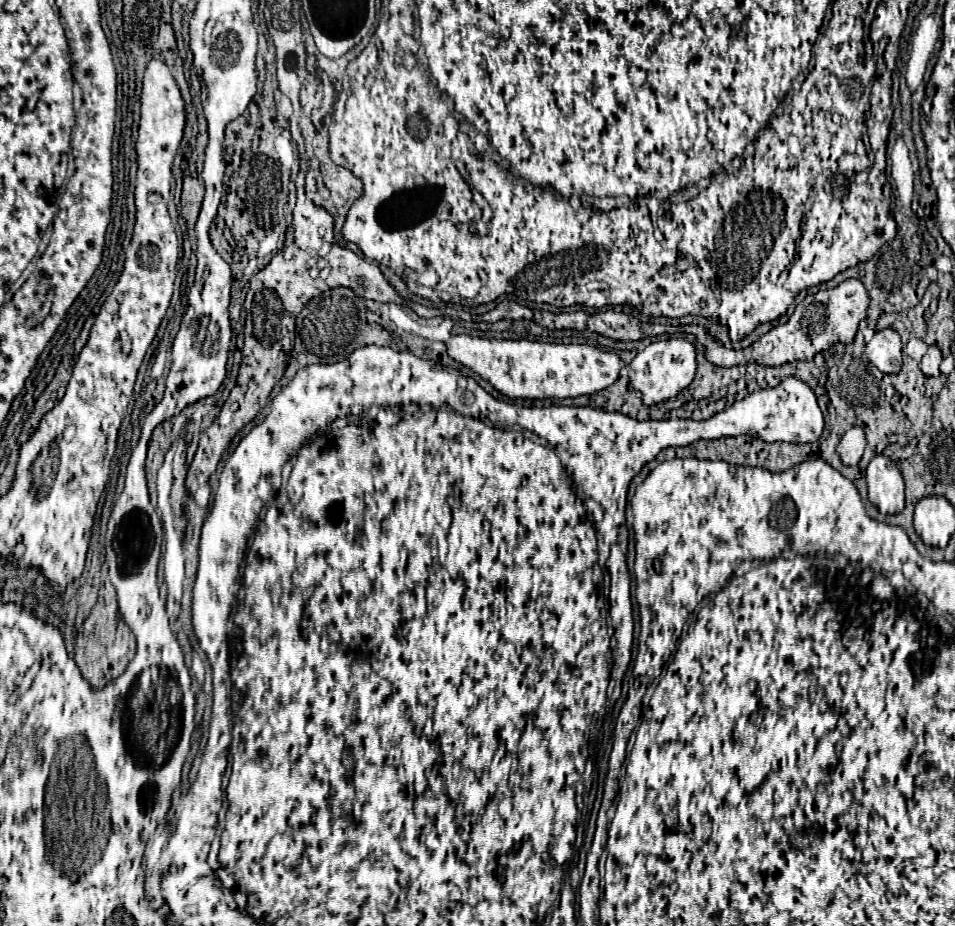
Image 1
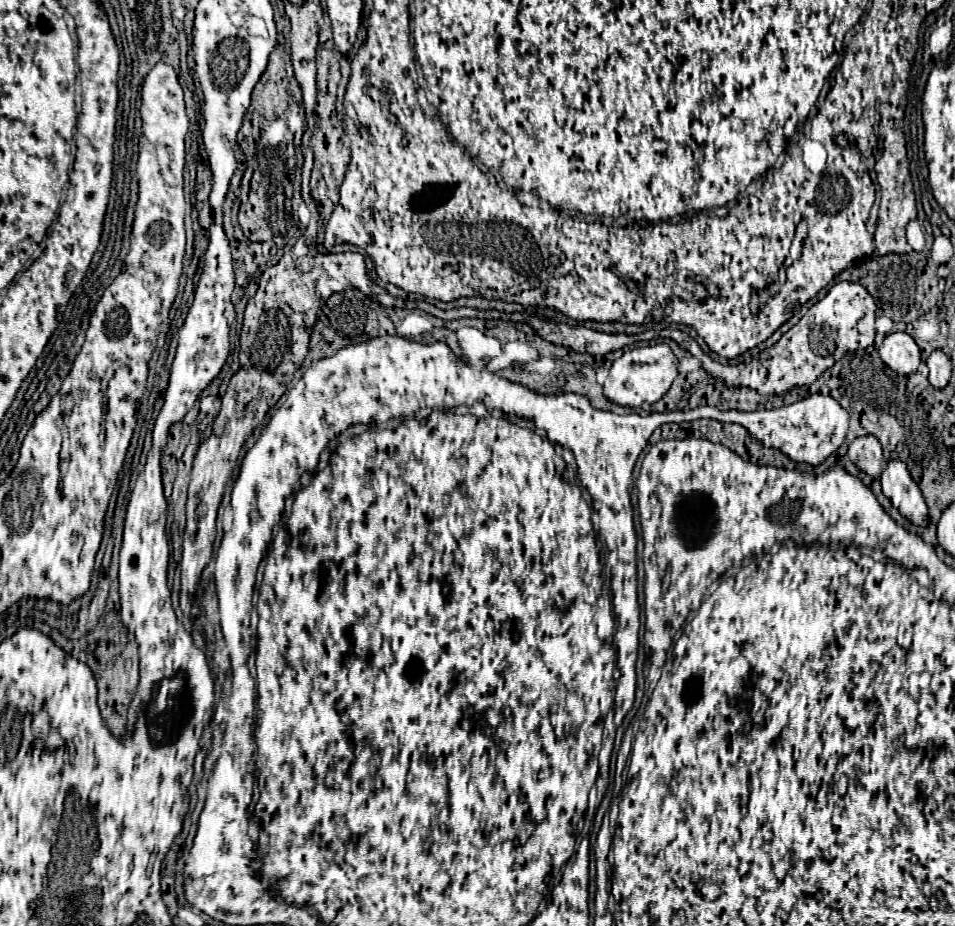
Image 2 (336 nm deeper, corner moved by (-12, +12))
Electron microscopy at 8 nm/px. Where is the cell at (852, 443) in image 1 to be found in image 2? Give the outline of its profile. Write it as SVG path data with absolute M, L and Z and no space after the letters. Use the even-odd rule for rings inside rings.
M860 436L848 446L848 458L868 476L880 478L886 462L882 458L880 442L874 436Z

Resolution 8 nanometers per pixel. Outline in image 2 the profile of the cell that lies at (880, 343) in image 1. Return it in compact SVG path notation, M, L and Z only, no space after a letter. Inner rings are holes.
M892 332L880 344L880 358L898 374L914 374L920 366L920 348L906 332Z

